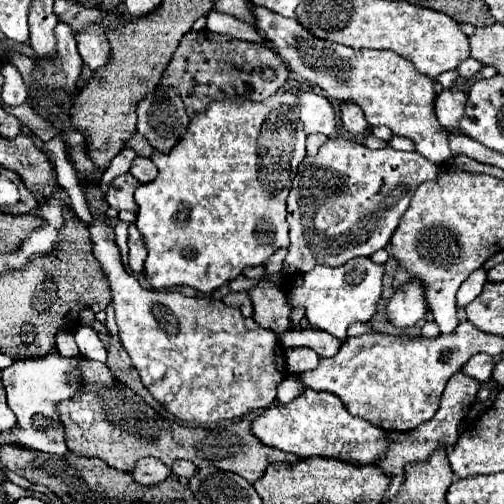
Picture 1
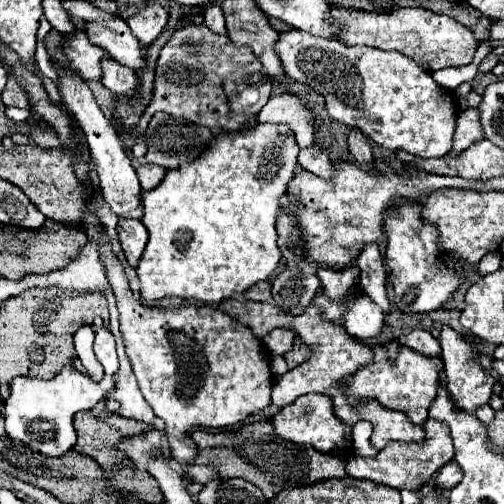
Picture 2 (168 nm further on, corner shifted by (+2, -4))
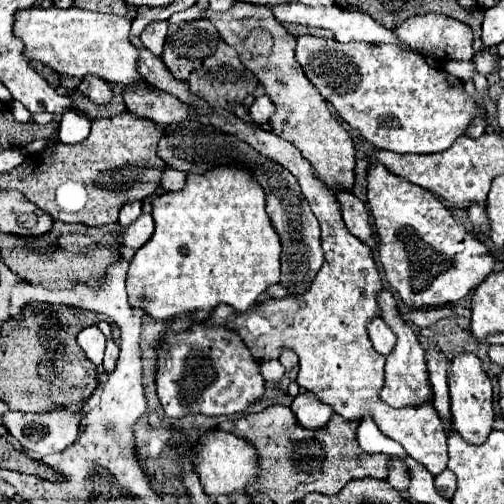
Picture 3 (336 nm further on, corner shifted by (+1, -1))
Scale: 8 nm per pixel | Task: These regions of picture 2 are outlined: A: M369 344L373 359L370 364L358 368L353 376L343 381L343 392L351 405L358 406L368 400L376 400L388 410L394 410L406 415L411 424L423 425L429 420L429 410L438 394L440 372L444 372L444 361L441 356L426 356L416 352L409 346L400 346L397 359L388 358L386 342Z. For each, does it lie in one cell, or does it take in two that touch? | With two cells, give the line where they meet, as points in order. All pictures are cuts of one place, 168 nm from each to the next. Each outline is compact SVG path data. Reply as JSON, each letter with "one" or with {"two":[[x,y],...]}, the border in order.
{"A":"one"}

